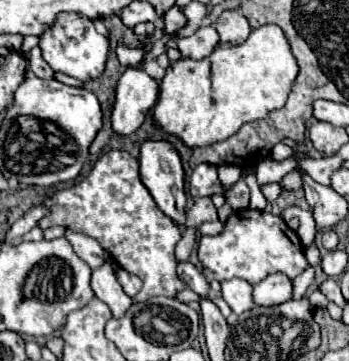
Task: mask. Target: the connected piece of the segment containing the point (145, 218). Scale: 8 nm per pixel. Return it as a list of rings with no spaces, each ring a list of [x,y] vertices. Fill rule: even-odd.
[[[111,150],[103,154],[85,180],[73,188],[55,192],[45,198],[43,204],[49,206],[51,212],[37,222],[41,230],[63,226],[83,232],[109,250],[121,268],[143,280],[143,288],[133,296],[133,302],[145,302],[153,296],[175,298],[177,292],[185,290],[185,282],[175,272],[175,244],[181,240],[181,230],[157,208],[139,178],[139,162],[129,152]]]

